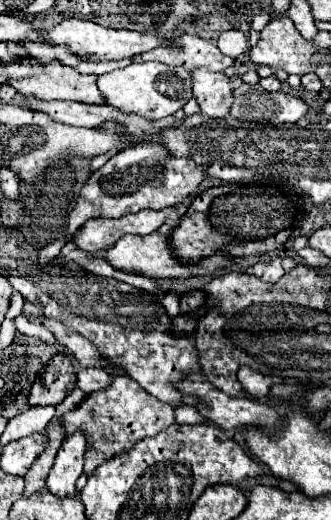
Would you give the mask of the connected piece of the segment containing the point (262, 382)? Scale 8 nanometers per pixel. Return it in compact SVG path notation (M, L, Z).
M241 367L239 373L237 373L237 379L241 381L243 389L253 397L253 399L259 399L263 401L269 393L269 387L273 383L281 383L283 379L281 377L271 377L271 375L261 375L249 367Z

